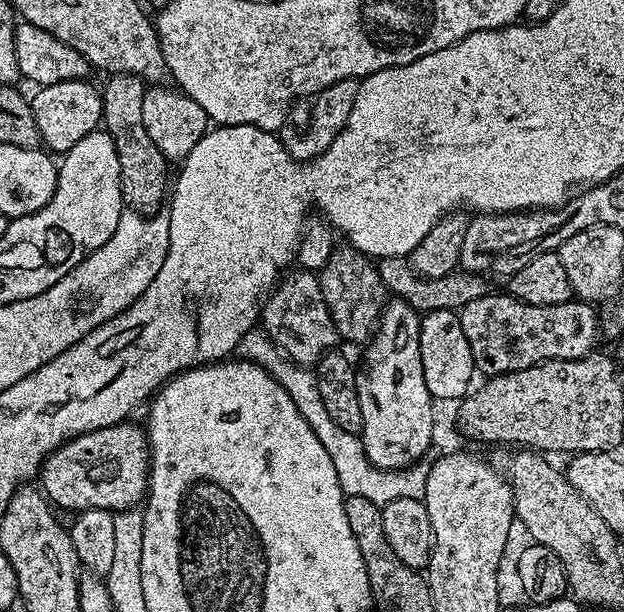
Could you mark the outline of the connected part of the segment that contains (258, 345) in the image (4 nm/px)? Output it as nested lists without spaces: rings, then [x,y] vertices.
[[[256,326],[241,338],[237,349],[238,355],[242,359],[253,362],[261,366],[281,386],[293,402],[297,404],[297,410],[301,411],[301,416],[309,422],[314,434],[320,439],[321,444],[329,453],[329,458],[333,459],[333,468],[337,471],[338,481],[344,495],[367,498],[367,500],[377,505],[385,505],[389,501],[397,498],[419,498],[422,499],[425,492],[425,482],[428,480],[428,470],[430,461],[422,459],[419,463],[405,469],[379,469],[368,462],[368,456],[364,452],[362,439],[356,434],[347,430],[342,430],[337,426],[332,418],[326,413],[325,404],[321,399],[321,392],[317,387],[317,378],[310,367],[298,364],[289,359],[280,348],[263,331],[262,327]]]

